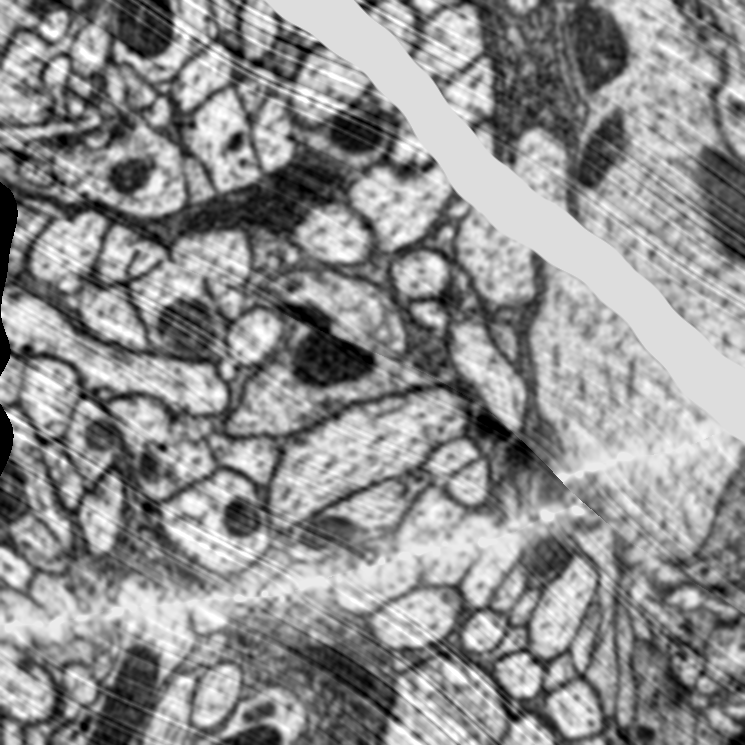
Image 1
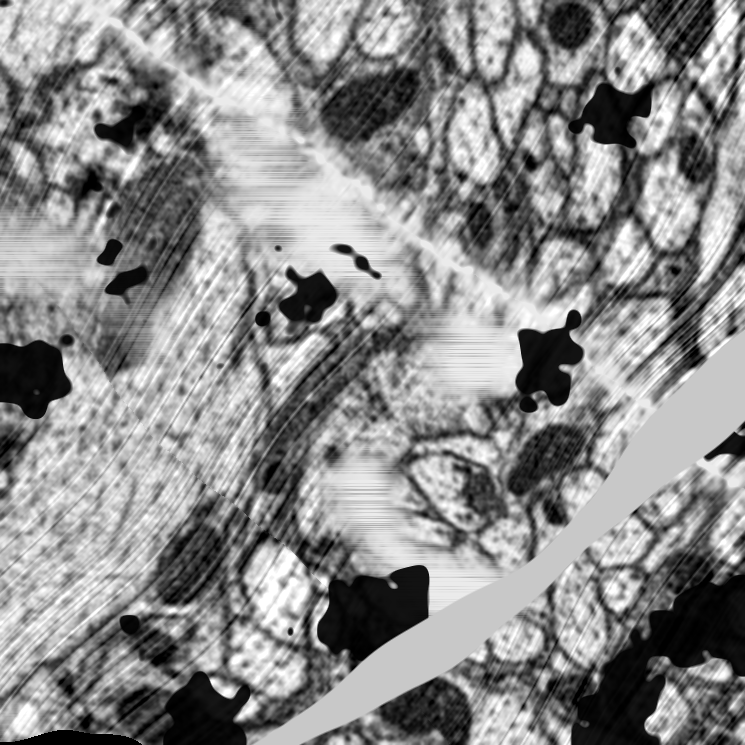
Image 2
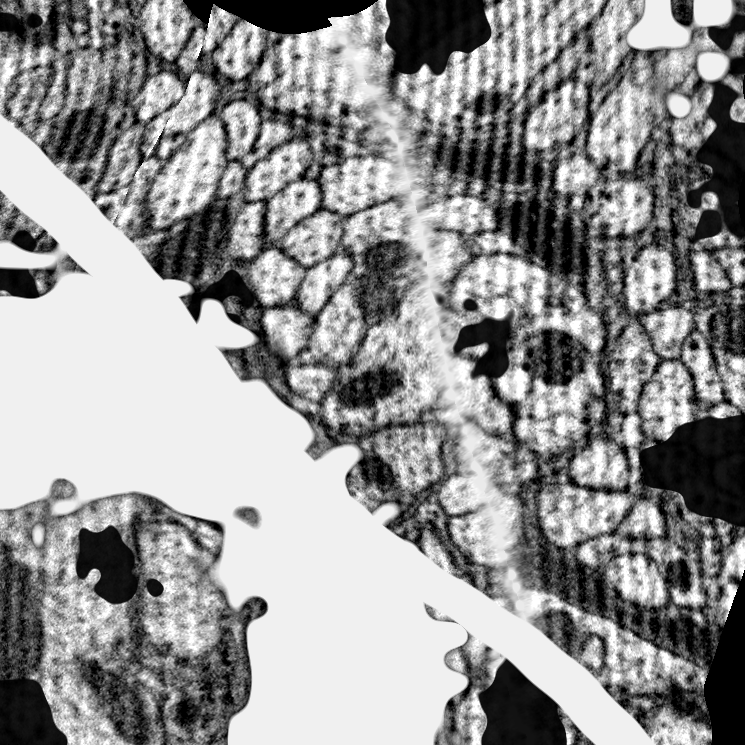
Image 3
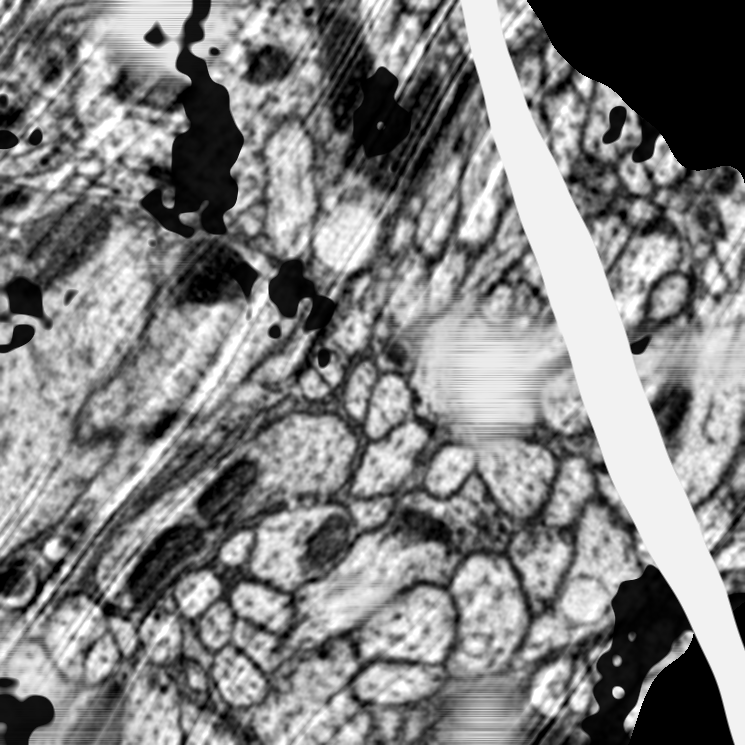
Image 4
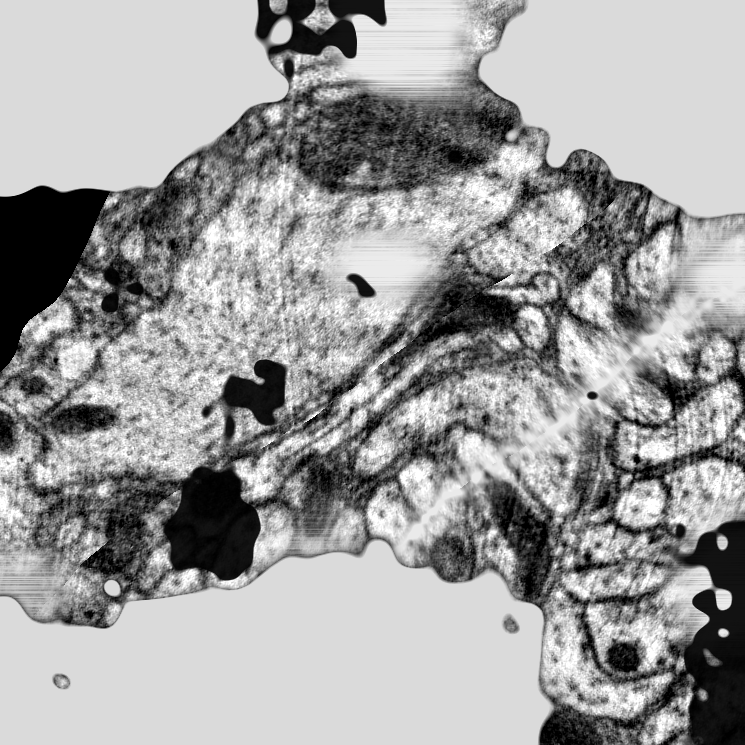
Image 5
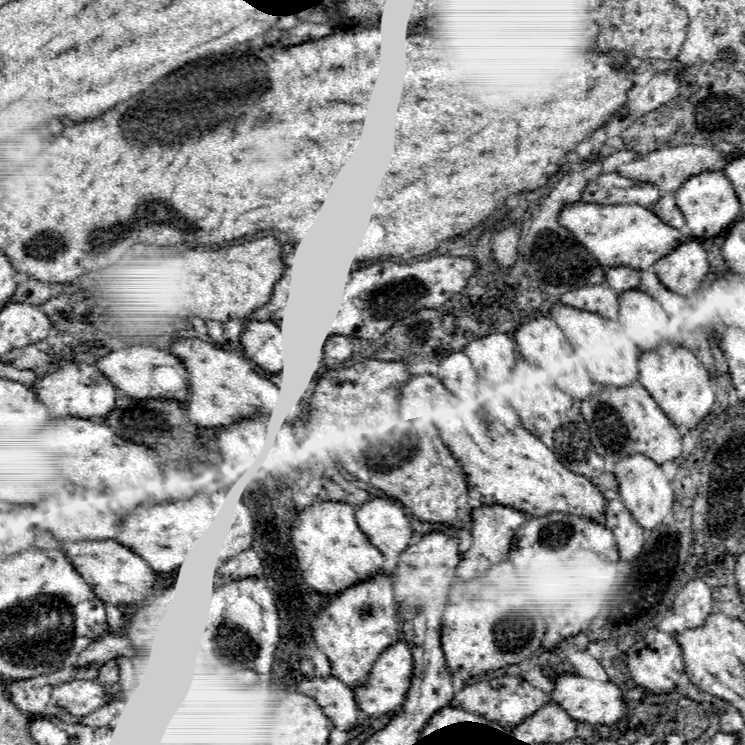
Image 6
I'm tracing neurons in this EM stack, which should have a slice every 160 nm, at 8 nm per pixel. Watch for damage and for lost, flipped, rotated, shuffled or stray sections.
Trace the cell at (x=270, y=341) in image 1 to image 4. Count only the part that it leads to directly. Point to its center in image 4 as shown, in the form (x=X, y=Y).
(x=448, y=467)

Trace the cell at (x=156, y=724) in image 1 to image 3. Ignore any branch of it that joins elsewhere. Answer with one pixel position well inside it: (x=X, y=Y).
(x=615, y=31)

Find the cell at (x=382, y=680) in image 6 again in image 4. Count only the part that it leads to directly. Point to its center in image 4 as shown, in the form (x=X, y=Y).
(x=538, y=557)

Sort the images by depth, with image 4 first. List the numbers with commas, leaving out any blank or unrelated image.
4, 2, 5, 3, 6, 1

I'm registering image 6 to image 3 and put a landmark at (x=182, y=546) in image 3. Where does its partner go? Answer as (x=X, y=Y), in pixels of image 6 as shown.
(x=268, y=278)

